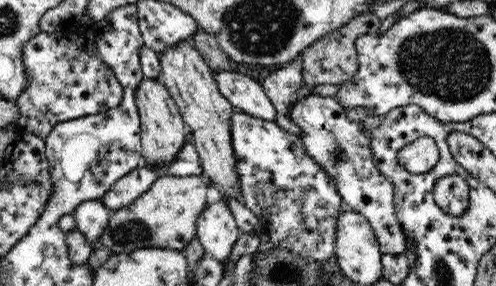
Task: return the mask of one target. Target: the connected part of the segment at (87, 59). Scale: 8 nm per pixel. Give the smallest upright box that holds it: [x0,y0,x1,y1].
[17,24,124,141]

